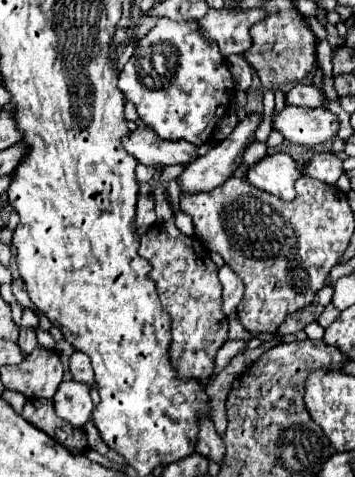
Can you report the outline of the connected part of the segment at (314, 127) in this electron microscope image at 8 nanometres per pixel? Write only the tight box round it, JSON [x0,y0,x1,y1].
[273,106,339,146]

